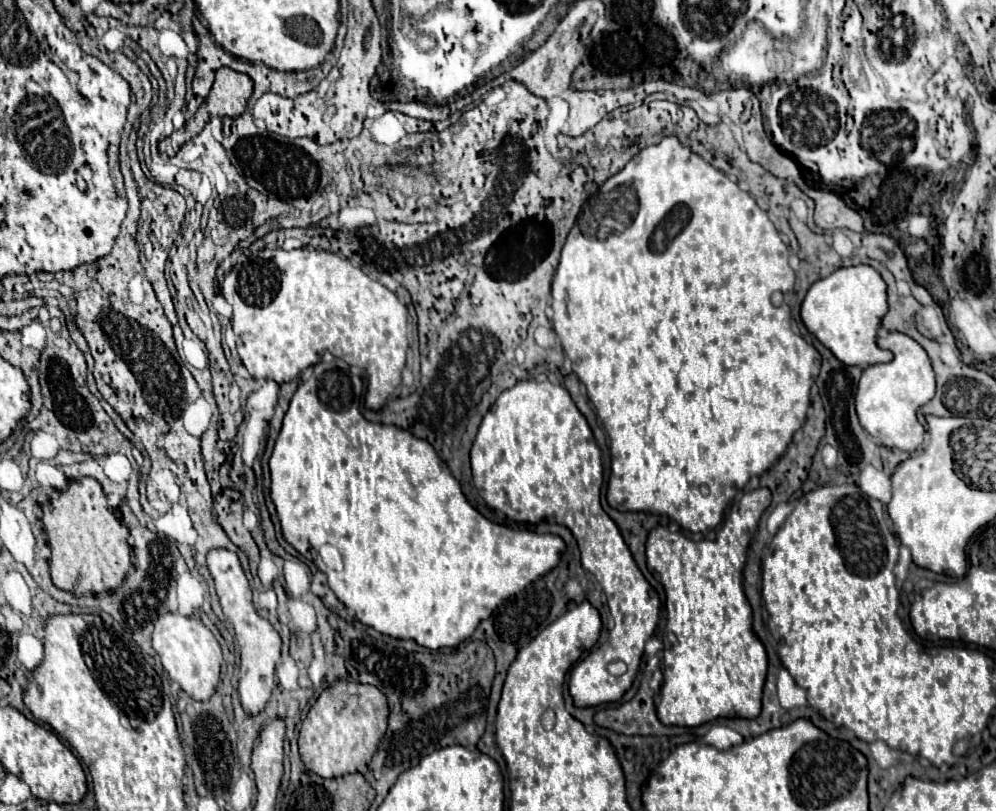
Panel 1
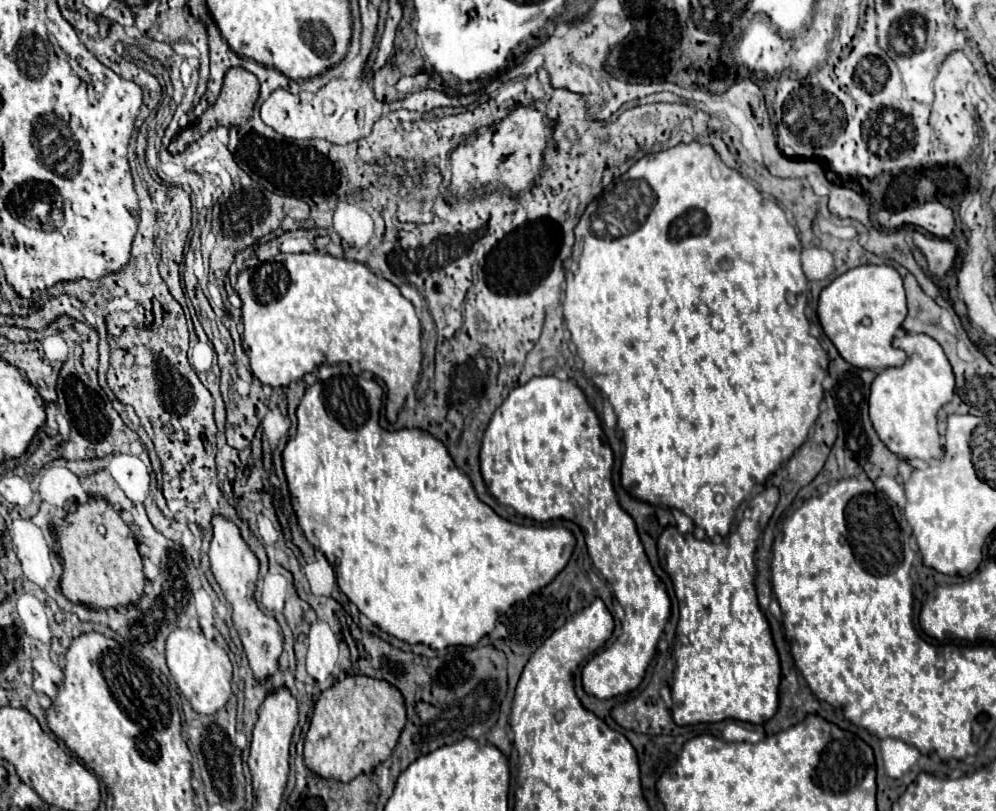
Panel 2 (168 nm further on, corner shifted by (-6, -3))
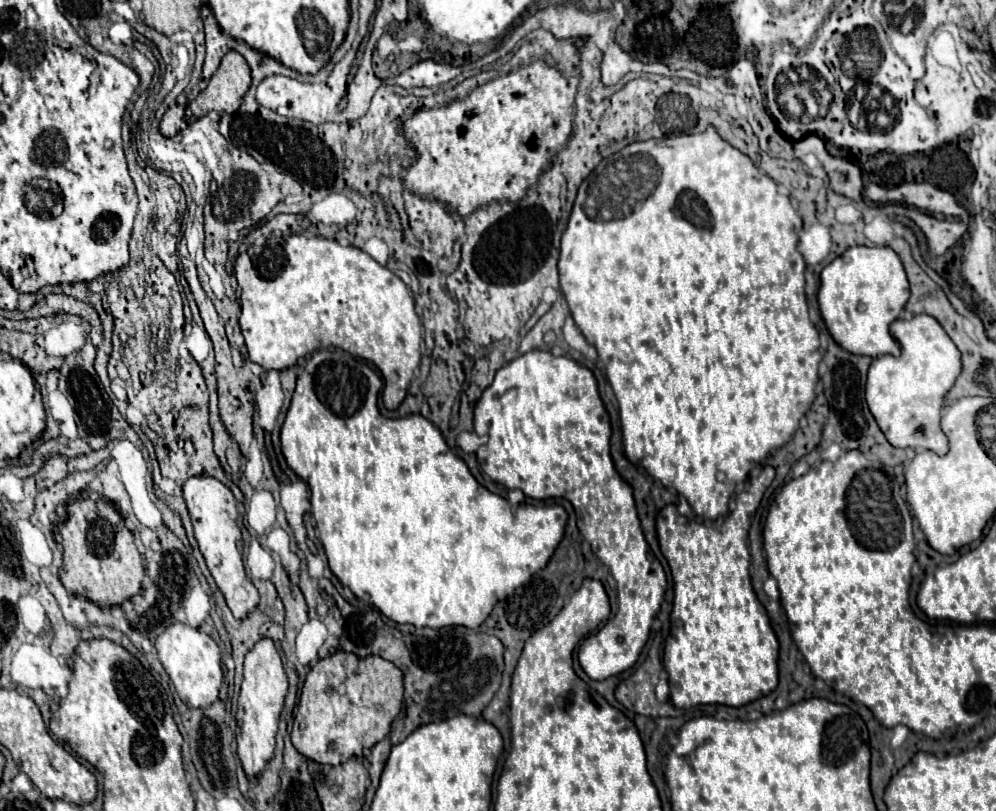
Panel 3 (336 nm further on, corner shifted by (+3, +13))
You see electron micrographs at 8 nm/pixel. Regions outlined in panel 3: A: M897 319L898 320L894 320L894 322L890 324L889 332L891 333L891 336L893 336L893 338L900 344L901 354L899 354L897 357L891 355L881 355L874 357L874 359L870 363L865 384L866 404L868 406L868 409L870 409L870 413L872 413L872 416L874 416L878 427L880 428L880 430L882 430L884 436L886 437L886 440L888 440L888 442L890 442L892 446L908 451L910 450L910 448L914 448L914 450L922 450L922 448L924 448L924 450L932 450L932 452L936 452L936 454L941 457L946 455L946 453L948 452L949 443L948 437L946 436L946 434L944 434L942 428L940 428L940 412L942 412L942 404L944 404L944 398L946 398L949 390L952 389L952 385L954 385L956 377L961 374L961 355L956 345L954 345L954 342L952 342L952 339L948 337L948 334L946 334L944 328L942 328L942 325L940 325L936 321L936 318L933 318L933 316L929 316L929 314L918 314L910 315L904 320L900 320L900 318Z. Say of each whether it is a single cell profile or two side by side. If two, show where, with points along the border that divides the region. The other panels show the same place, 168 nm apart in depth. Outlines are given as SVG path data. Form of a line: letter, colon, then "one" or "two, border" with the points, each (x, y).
A: one

